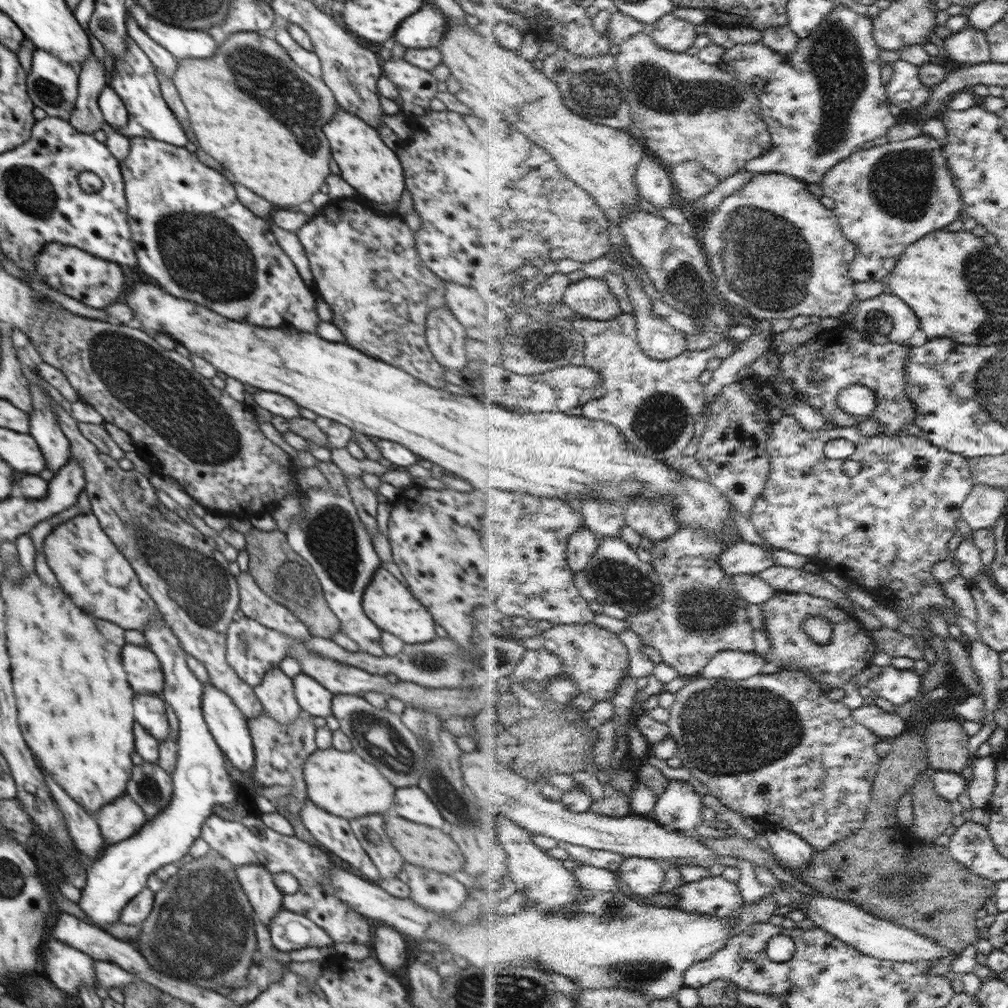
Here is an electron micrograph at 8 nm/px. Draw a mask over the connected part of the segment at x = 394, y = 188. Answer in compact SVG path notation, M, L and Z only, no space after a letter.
M338 107L332 120L324 126L324 134L330 140L329 146L341 170L340 176L369 201L392 207L406 189L403 166L398 155L384 144L377 130L362 121Z

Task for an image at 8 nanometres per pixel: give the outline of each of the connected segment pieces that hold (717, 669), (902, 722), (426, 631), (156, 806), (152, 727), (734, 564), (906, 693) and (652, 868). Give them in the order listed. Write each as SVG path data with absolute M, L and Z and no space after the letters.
M739 650L722 651L710 661L700 676L709 679L746 680L760 674L766 662L767 658L760 656L756 651L751 653Z
M875 703L854 709L853 715L858 722L864 723L885 739L894 739L910 730L909 718L904 718L897 711L887 712Z
M384 566L375 571L372 581L363 594L364 613L383 632L397 636L406 645L425 643L438 638L434 632L435 622L420 601L403 586Z
M144 761L142 765L133 765L127 790L148 821L170 804L174 792L171 773L156 762Z
M135 694L132 701L135 722L141 724L156 740L177 738L170 736L170 724L166 717L165 702L161 696Z
M742 542L742 544L728 548L723 558L720 559L720 564L730 575L758 575L770 568L774 568L774 566L778 566L778 560L764 546Z
M871 664L858 677L862 687L878 692L879 697L892 702L893 705L906 705L923 693L923 676L911 669Z
M630 857L621 866L620 876L630 886L630 890L640 896L656 896L666 882L666 865L659 860L644 857Z

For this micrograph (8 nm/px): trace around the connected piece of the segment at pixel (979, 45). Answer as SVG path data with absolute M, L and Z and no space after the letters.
M971 24L943 40L945 43L942 54L950 60L956 60L967 66L991 60L986 32L976 30Z

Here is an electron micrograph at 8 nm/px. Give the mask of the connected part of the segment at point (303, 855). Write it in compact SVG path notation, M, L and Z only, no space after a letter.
M245 813L241 821L228 821L211 815L202 825L200 837L210 846L211 850L218 851L226 857L235 867L245 864L264 865L271 874L288 872L298 880L298 890L294 894L284 894L284 908L292 912L307 916L315 922L333 942L357 942L370 945L370 933L374 930L373 921L363 914L357 913L348 904L335 897L331 889L331 874L335 868L330 856L320 851L317 847L297 839L295 836L279 834L268 828L259 816Z

